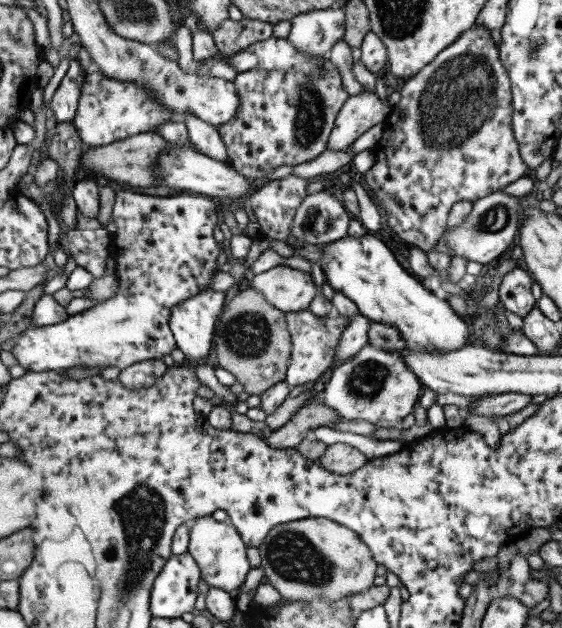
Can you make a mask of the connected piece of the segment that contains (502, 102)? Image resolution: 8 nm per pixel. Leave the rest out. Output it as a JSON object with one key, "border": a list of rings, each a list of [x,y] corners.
{"border":[[[474,24],[453,45],[405,81],[400,91],[401,98],[393,106],[399,122],[390,114],[384,121],[384,133],[373,148],[375,163],[366,172],[365,180],[387,213],[387,226],[408,245],[424,251],[433,249],[445,232],[448,214],[455,202],[474,204],[477,199],[532,174],[521,158],[520,147],[514,137],[511,85],[497,46],[490,30]]]}

